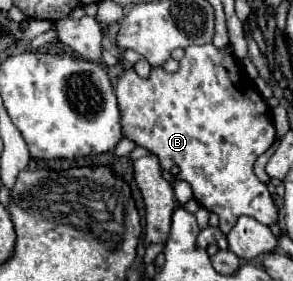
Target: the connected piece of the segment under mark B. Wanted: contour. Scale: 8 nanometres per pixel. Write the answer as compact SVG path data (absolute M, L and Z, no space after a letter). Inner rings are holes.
M213 43L189 45L189 47L185 47L185 55L183 55L181 65L179 65L179 69L177 69L175 73L165 73L161 67L153 67L153 69L151 69L151 75L149 75L147 79L143 79L143 77L139 77L133 69L125 69L125 71L119 75L119 79L117 79L115 93L117 93L119 109L123 111L123 135L125 135L127 139L135 141L139 147L147 149L149 153L157 155L157 159L159 159L159 163L161 163L161 171L163 171L161 175L163 175L165 181L169 181L171 185L173 185L175 181L187 181L187 183L191 185L191 189L193 189L193 197L195 197L207 211L219 215L219 229L223 231L223 235L227 235L227 233L231 231L231 227L235 225L235 221L237 221L241 215L255 217L255 219L257 219L259 223L263 223L263 225L277 223L277 207L275 207L275 203L273 203L273 197L269 195L267 185L261 183L261 181L257 179L257 175L253 173L253 163L255 163L255 159L257 159L259 155L263 155L263 153L271 147L271 143L273 143L273 139L275 139L273 115L271 115L271 109L269 109L267 101L259 95L255 83L243 73L243 67L241 67L241 63L237 61L237 57L235 57L235 53L233 53L233 45L227 45L227 47L223 47L223 49L217 49ZM173 167L179 167L179 173L177 173L175 177L173 177L173 173L171 173Z

